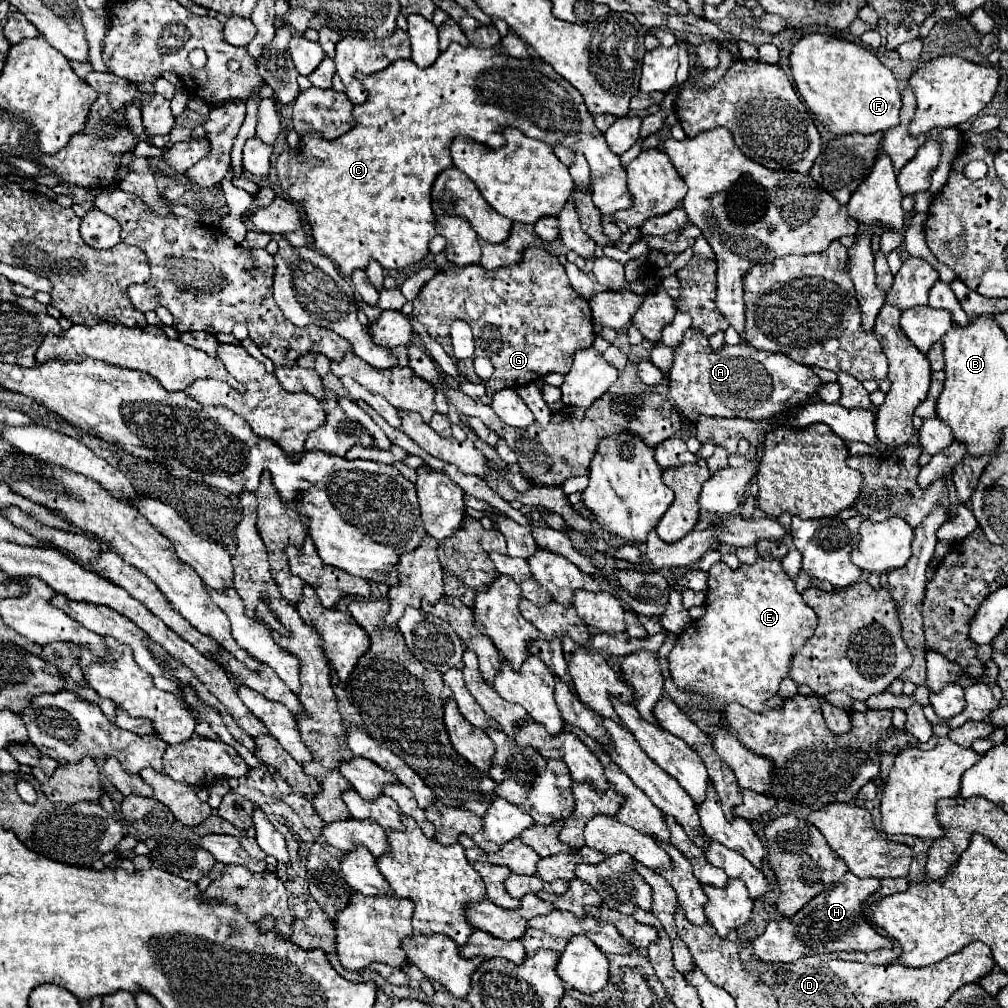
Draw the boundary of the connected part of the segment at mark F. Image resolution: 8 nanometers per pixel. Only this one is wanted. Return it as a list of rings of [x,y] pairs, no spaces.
[[[807,34],[791,50],[791,74],[815,118],[833,134],[875,134],[899,124],[901,94],[889,68],[867,48],[829,34]]]

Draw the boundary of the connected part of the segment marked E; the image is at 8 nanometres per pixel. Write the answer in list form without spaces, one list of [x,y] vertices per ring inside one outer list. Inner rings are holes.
[[[761,558],[759,562],[755,562],[753,566],[747,564],[739,564],[737,570],[731,570],[725,562],[717,562],[711,566],[709,570],[709,588],[707,588],[707,600],[705,600],[705,616],[701,620],[691,622],[679,636],[677,636],[677,644],[671,650],[671,654],[667,656],[669,660],[669,670],[671,670],[671,678],[677,684],[677,688],[681,688],[685,694],[689,694],[691,698],[701,698],[703,708],[707,714],[719,714],[719,704],[731,704],[731,702],[739,702],[741,706],[749,708],[751,712],[765,712],[767,710],[767,700],[771,696],[775,696],[779,692],[781,682],[789,676],[789,664],[793,660],[793,656],[803,648],[803,644],[807,644],[809,636],[815,632],[815,624],[817,624],[817,614],[811,612],[811,608],[805,604],[803,596],[797,592],[793,578],[789,578],[781,566],[779,560],[765,560]]]

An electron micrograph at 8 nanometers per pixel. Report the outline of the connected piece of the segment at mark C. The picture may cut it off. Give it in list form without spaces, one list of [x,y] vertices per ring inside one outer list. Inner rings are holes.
[[[451,44],[429,68],[419,68],[413,60],[397,60],[377,74],[361,74],[357,80],[361,80],[369,92],[367,102],[353,110],[357,124],[337,140],[325,140],[323,136],[309,132],[309,136],[301,136],[297,148],[283,150],[275,162],[281,190],[287,198],[299,198],[295,204],[303,210],[307,224],[311,226],[315,248],[329,256],[343,276],[351,276],[357,268],[365,270],[371,260],[377,260],[385,270],[395,270],[415,264],[429,254],[429,242],[437,236],[435,214],[431,214],[429,208],[431,186],[435,176],[453,164],[449,146],[457,136],[465,136],[489,148],[499,148],[503,142],[503,128],[513,126],[545,144],[567,144],[569,148],[583,152],[591,166],[593,204],[601,214],[615,214],[632,204],[625,186],[627,178],[621,156],[609,150],[603,132],[595,128],[593,116],[581,94],[541,58],[517,60],[497,54],[493,48],[479,50]]]

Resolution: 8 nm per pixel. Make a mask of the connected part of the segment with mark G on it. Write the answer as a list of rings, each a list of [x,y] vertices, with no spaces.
[[[527,248],[523,262],[509,268],[485,270],[471,264],[439,270],[413,300],[413,316],[449,356],[453,356],[449,338],[453,320],[461,318],[471,326],[475,336],[473,358],[485,356],[495,366],[491,380],[485,382],[489,398],[503,388],[533,384],[549,372],[567,374],[575,352],[589,348],[595,340],[589,300],[573,290],[557,256],[541,248]]]

